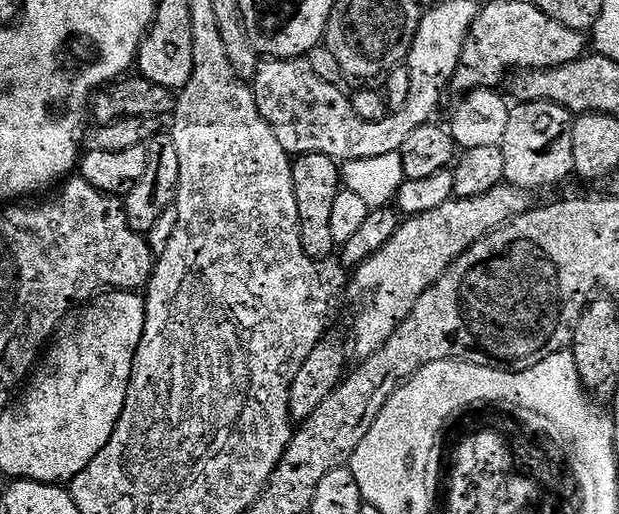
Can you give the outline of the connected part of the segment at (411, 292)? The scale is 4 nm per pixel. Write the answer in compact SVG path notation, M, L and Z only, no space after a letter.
M501 185L479 196L453 198L440 209L407 218L395 231L380 253L365 259L353 272L350 299L358 306L354 315L354 347L359 356L376 353L396 333L396 329L412 313L416 301L438 282L473 243L503 227L510 220L531 210L531 192Z

